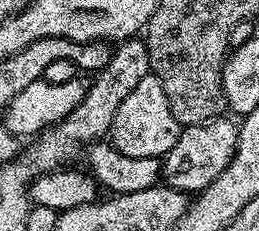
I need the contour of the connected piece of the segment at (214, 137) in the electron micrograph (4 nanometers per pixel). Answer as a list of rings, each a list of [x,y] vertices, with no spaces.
[[[228,117],[213,118],[203,125],[182,129],[174,148],[162,157],[162,181],[176,190],[197,194],[210,186],[224,172],[237,151],[238,123],[228,122]]]

